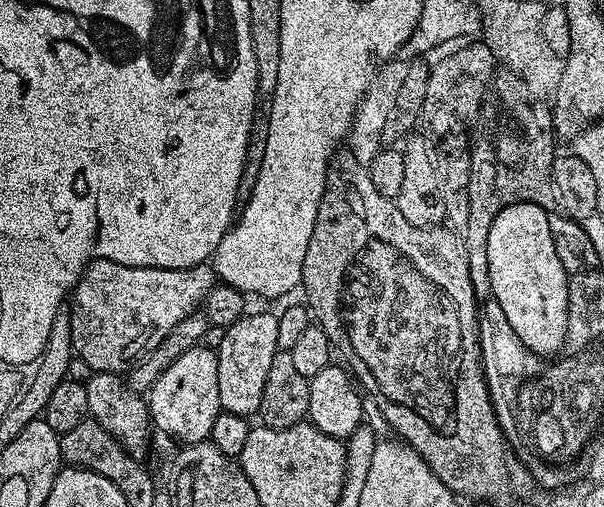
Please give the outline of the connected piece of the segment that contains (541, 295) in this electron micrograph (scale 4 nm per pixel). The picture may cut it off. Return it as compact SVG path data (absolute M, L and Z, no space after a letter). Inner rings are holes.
M511 204L493 217L486 245L492 299L502 306L506 322L538 355L551 358L565 347L570 277L554 250L550 213L537 204Z

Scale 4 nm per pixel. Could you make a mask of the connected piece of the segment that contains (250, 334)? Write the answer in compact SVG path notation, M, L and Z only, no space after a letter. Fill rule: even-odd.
M252 312L239 316L229 328L222 346L215 351L218 358L218 402L230 414L252 418L260 411L262 390L278 346L279 315L272 312Z

